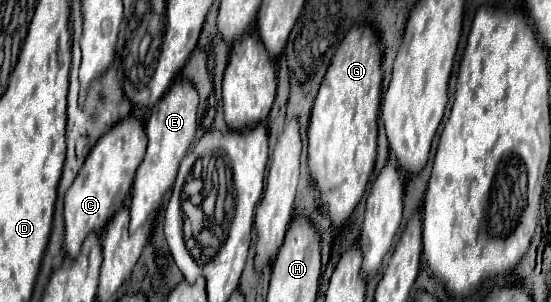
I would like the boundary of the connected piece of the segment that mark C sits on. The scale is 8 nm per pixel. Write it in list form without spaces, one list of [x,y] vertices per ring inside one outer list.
[[[127,117],[107,131],[91,149],[85,165],[81,167],[73,187],[65,195],[65,251],[75,259],[89,233],[99,233],[107,221],[119,211],[121,203],[131,191],[135,171],[145,157],[145,129],[135,117]]]

